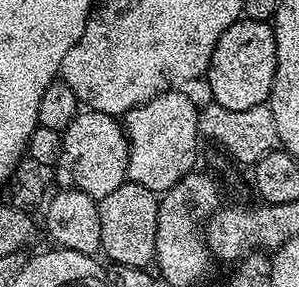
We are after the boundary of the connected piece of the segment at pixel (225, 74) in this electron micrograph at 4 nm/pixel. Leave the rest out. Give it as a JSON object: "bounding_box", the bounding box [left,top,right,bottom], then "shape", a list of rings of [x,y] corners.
{"bounding_box":[205,18,276,110],"shape":[[[240,18],[224,34],[212,50],[210,67],[205,79],[210,80],[213,103],[228,110],[252,110],[252,106],[267,103],[276,74],[276,42],[274,29],[265,20]]]}

